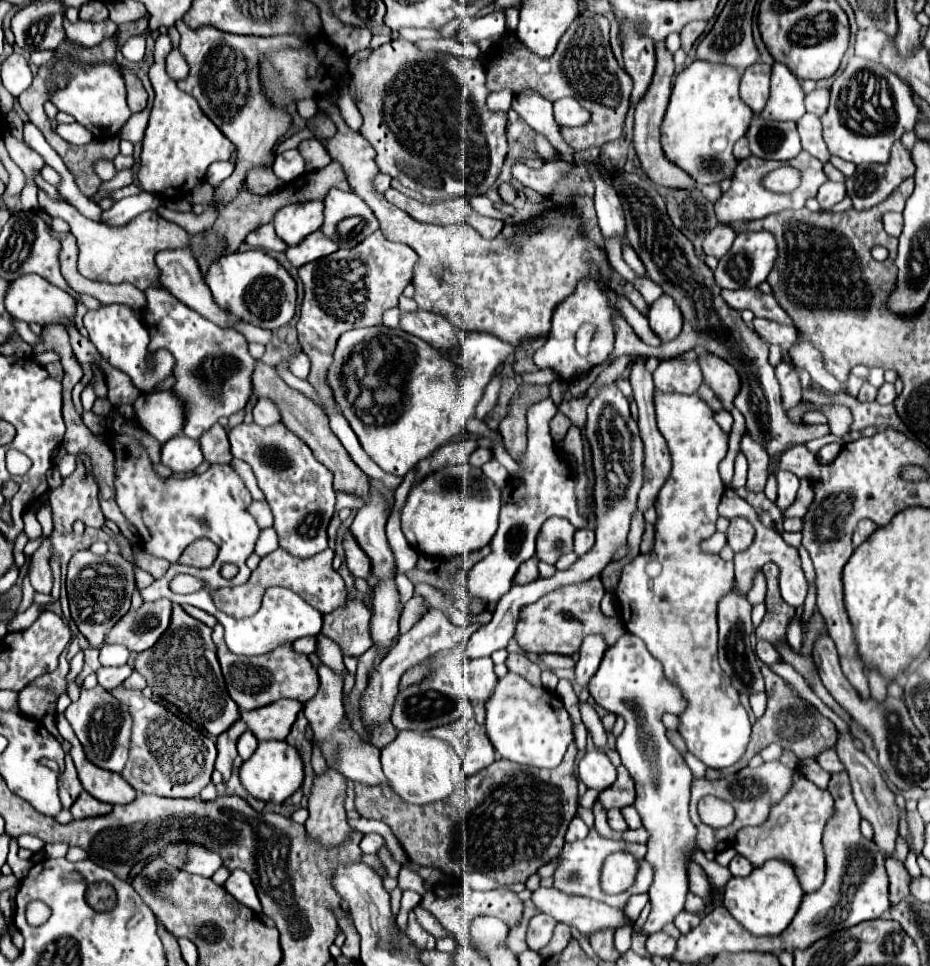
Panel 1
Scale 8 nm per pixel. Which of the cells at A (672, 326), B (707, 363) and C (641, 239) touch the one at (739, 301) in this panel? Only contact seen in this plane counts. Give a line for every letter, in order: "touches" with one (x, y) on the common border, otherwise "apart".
A: apart
B: apart
C: touches (726, 302)

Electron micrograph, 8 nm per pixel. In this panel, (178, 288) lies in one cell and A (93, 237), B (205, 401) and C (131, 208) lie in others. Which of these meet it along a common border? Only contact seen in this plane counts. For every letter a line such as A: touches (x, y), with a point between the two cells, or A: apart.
A: touches (156, 264)
B: touches (195, 310)
C: apart

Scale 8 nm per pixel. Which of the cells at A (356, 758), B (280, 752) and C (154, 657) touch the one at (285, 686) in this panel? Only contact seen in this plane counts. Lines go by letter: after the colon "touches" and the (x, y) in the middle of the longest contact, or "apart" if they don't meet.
A: touches (318, 687)
B: apart
C: touches (221, 671)

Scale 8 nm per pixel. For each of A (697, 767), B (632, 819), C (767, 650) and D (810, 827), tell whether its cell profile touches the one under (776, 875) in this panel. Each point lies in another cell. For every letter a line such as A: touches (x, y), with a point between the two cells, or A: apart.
A: apart
B: apart
C: apart
D: touches (791, 867)

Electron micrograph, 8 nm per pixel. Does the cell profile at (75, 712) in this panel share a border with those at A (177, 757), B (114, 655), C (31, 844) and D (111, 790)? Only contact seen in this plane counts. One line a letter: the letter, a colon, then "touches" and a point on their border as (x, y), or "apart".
A: touches (131, 727)
B: apart
C: apart
D: touches (83, 748)

